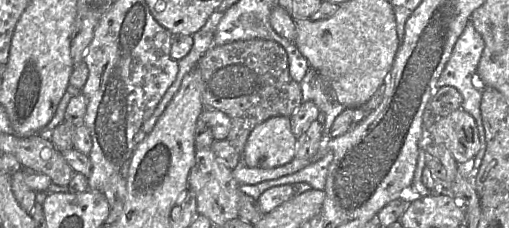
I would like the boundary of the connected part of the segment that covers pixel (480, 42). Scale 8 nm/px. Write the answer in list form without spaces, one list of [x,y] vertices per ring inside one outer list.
[[[469,19],[463,32],[456,41],[451,56],[436,83],[436,89],[444,86],[455,87],[463,97],[461,109],[470,114],[476,121],[480,141],[480,150],[474,158],[474,170],[471,170],[470,180],[474,180],[478,173],[483,157],[486,152],[486,136],[482,123],[480,105],[482,99],[482,87],[477,82],[476,70],[480,62],[485,47],[484,40],[479,32],[475,29],[473,22]]]

